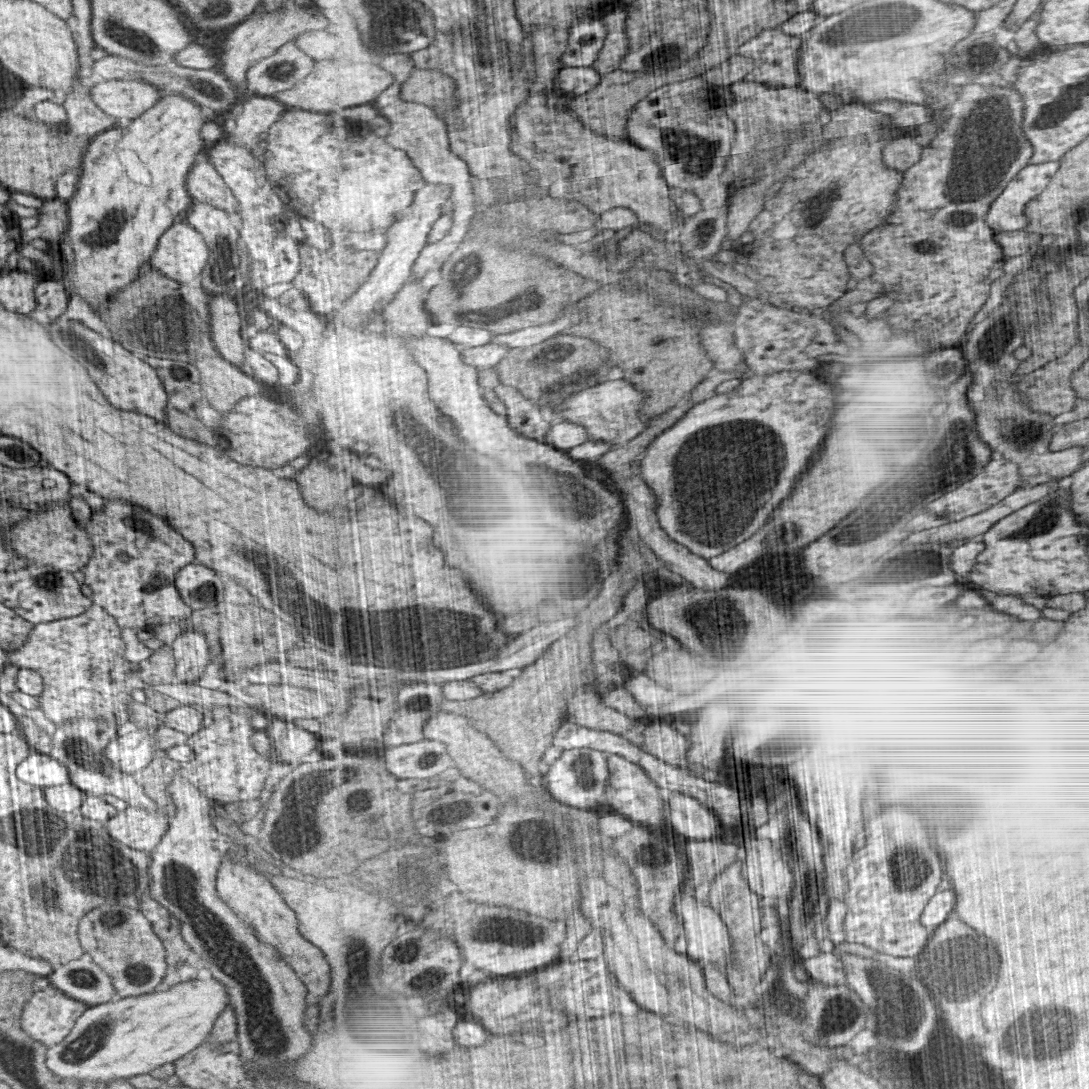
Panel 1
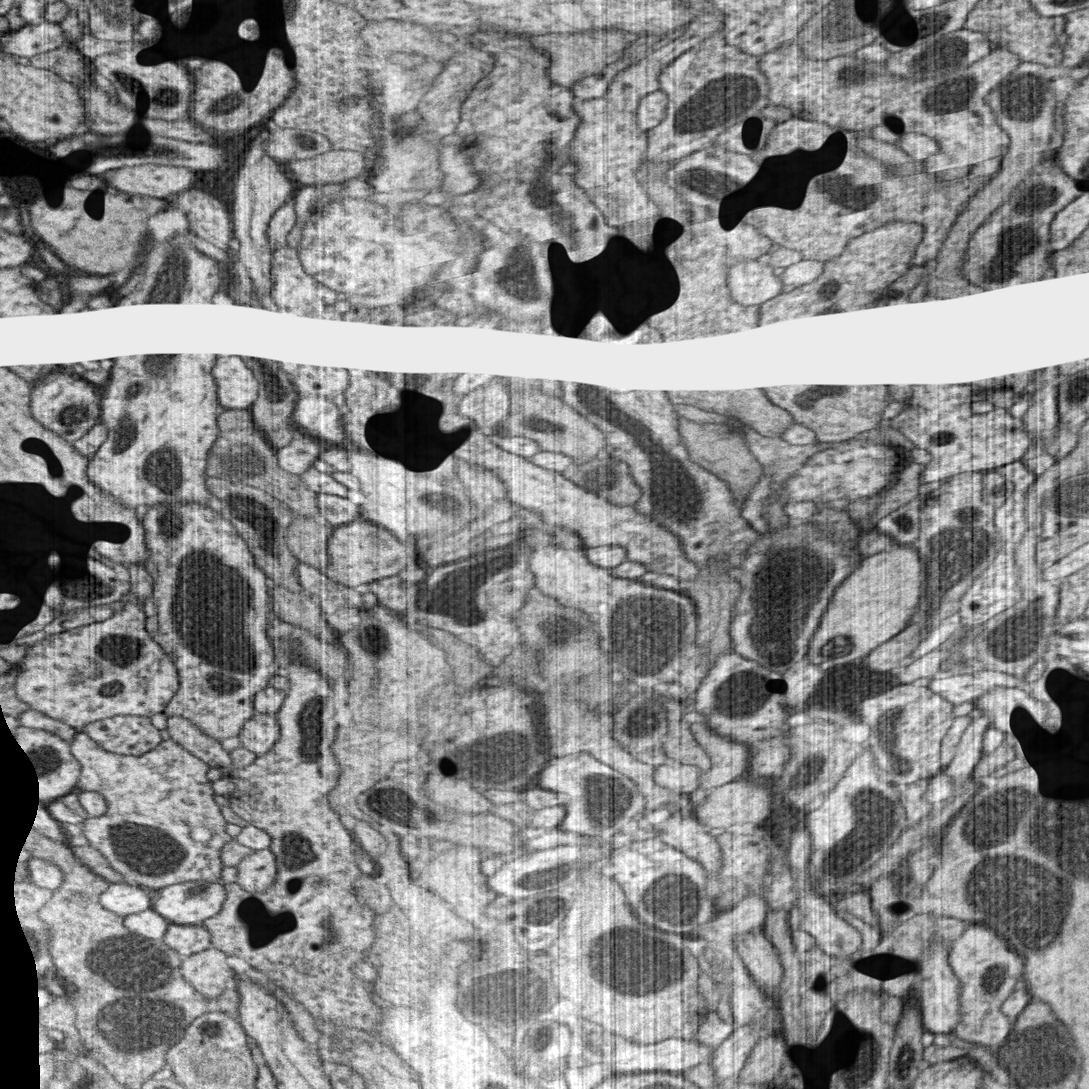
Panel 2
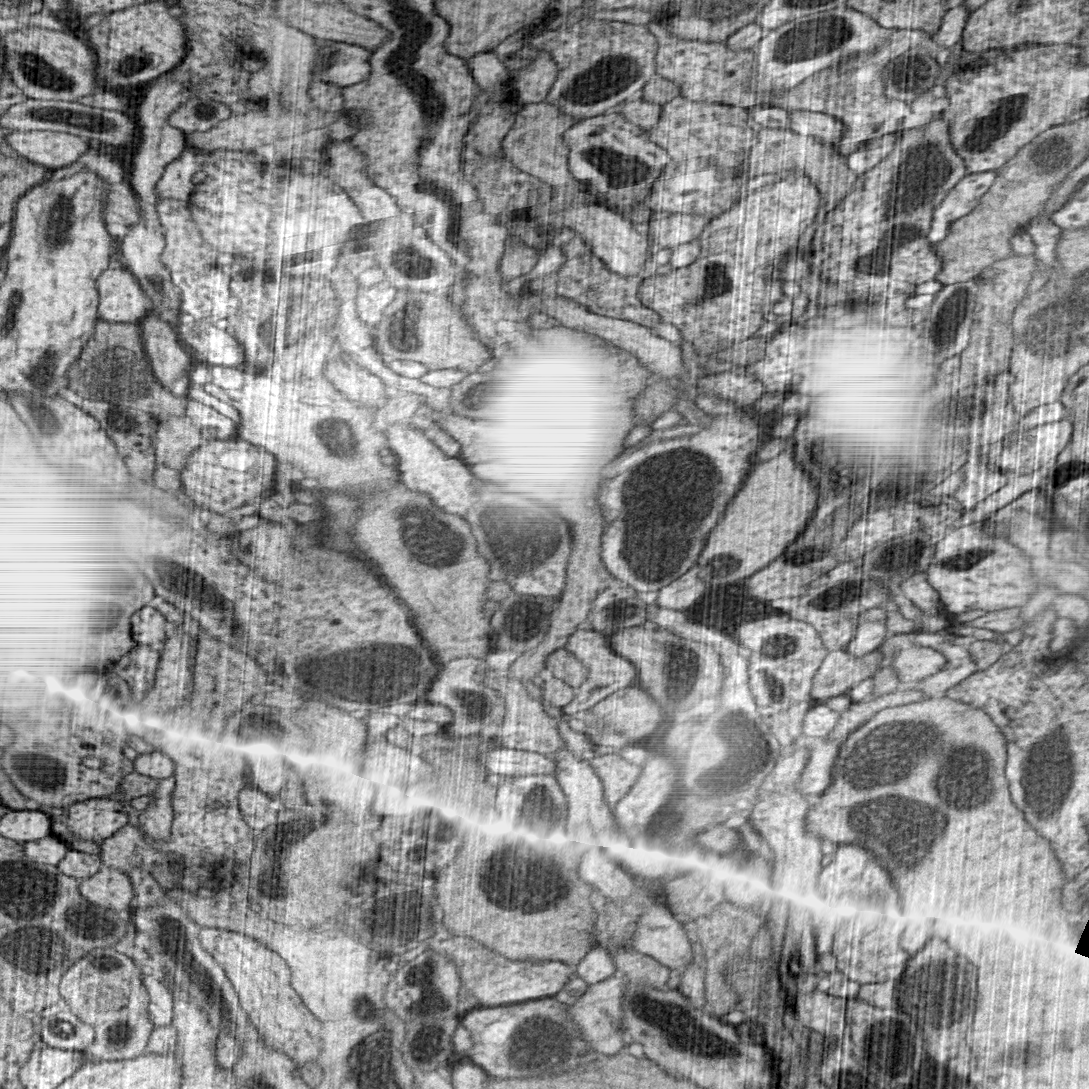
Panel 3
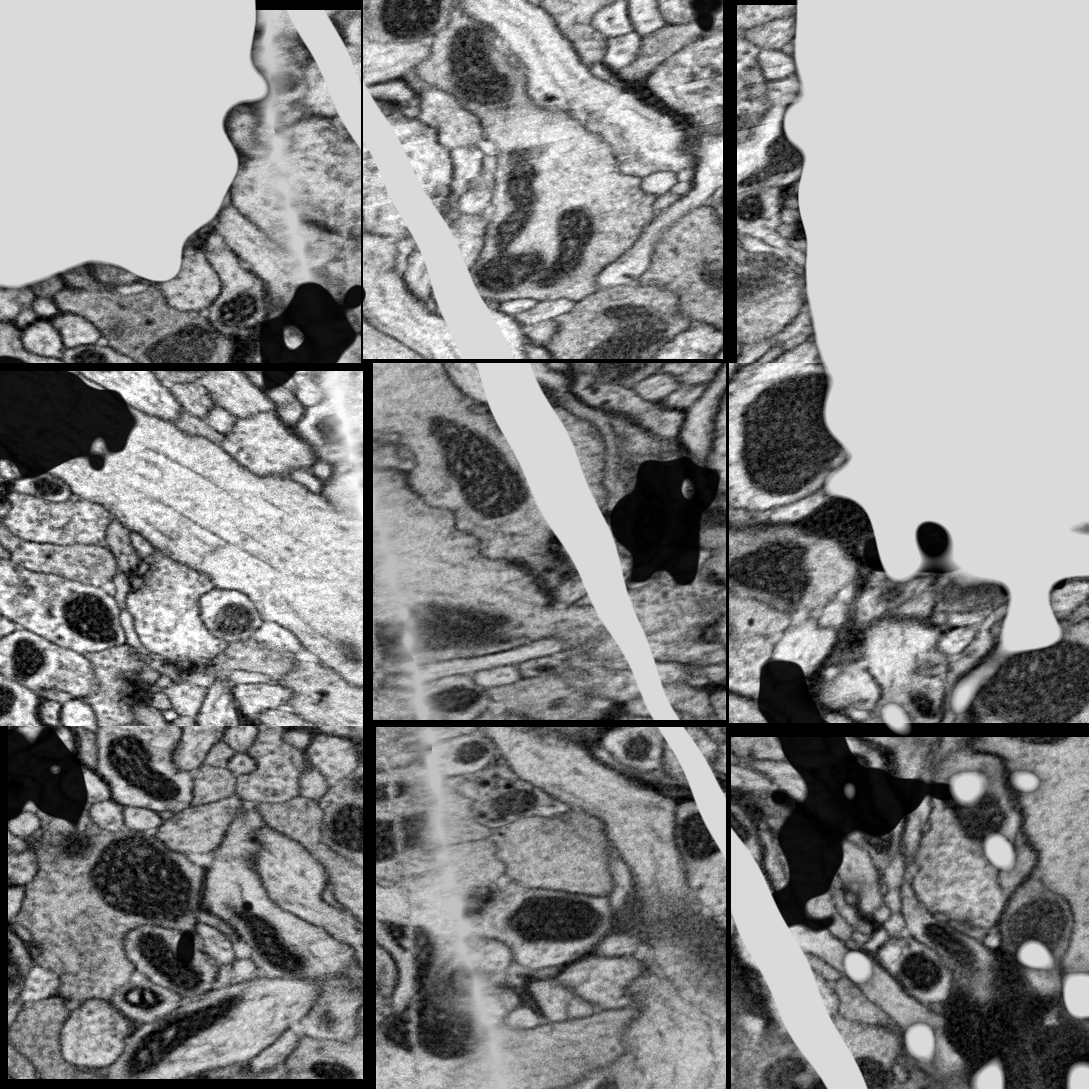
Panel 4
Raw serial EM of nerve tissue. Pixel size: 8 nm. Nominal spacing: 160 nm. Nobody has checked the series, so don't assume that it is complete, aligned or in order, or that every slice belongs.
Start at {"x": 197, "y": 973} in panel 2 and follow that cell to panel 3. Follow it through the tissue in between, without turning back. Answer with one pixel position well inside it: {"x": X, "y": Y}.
{"x": 111, "y": 890}

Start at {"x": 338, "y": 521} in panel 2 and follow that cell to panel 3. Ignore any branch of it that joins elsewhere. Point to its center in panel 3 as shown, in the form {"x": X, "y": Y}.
{"x": 214, "y": 425}

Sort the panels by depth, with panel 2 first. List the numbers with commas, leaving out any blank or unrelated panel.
2, 3, 1, 4

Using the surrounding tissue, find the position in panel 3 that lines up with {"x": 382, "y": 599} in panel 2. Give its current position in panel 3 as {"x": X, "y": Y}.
{"x": 258, "y": 520}

